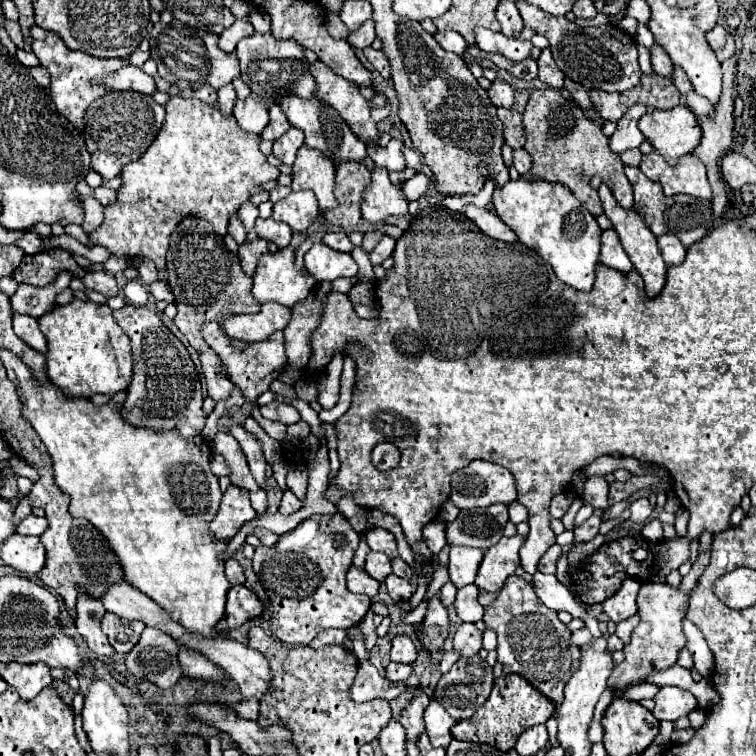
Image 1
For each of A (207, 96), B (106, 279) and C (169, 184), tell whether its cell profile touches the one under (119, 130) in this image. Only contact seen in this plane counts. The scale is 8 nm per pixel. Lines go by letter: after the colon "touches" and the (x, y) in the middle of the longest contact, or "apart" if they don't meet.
A: apart
B: apart
C: touches (150, 144)

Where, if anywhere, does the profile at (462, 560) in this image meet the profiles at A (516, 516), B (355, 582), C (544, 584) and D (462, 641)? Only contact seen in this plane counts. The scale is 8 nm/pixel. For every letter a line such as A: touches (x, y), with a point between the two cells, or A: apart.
A: apart
B: apart
C: apart
D: apart

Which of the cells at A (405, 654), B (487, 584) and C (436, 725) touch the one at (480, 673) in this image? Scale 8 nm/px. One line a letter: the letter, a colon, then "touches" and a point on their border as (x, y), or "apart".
A: apart
B: apart
C: touches (445, 709)

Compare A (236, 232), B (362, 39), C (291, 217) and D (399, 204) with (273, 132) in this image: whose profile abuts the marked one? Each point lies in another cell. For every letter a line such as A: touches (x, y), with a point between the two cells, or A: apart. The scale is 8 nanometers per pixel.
A: apart
B: apart
C: apart
D: apart

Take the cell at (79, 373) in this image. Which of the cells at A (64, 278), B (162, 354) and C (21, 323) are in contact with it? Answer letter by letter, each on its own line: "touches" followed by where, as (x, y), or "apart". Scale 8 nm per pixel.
A: touches (48, 312)
B: touches (130, 347)
C: touches (43, 334)

